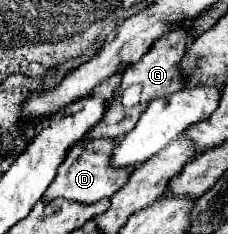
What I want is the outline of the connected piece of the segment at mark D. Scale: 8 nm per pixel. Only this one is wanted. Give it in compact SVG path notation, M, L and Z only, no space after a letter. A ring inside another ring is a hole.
M86 139L74 149L70 149L66 161L58 167L58 173L50 187L44 193L44 201L54 201L58 197L64 197L68 201L78 201L78 203L94 203L102 197L112 197L118 189L122 189L134 169L120 169L110 165L114 141L112 139Z

